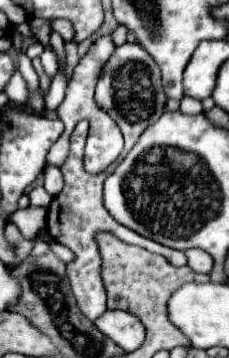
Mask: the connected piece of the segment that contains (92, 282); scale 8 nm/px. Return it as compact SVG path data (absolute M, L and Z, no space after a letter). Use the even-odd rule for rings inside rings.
M80 121L72 133L72 149L70 149L70 157L68 161L62 165L62 173L64 173L64 189L54 197L50 209L48 209L48 235L66 245L70 251L76 253L76 259L72 263L66 265L66 273L68 273L68 279L70 279L70 285L72 285L72 291L74 291L74 297L78 301L78 307L80 311L90 319L90 321L96 321L104 311L106 311L106 289L104 289L104 283L102 283L102 277L100 277L100 251L96 247L96 233L100 231L108 231L112 235L116 235L120 241L126 241L126 243L132 243L132 245L140 245L152 253L158 253L162 255L164 259L168 259L168 263L172 263L174 267L182 267L186 265L186 255L182 251L176 251L176 249L170 249L170 247L164 247L156 241L150 241L142 235L138 235L136 231L120 225L104 207L102 203L102 185L104 185L104 179L116 169L116 165L120 163L120 159L116 163L112 163L104 173L100 175L90 175L84 171L84 163L82 163L82 157L84 157L84 143L86 143L86 133L88 133L88 125L86 121Z

